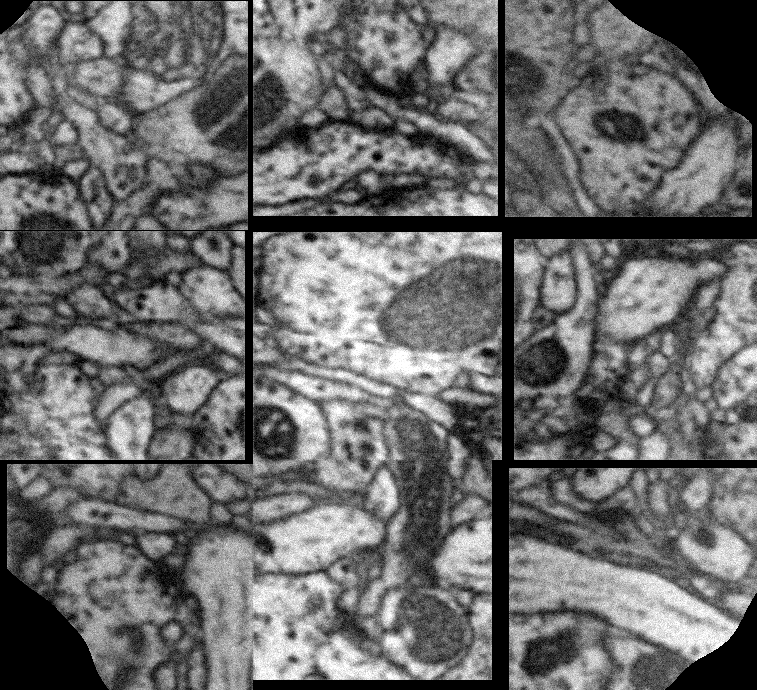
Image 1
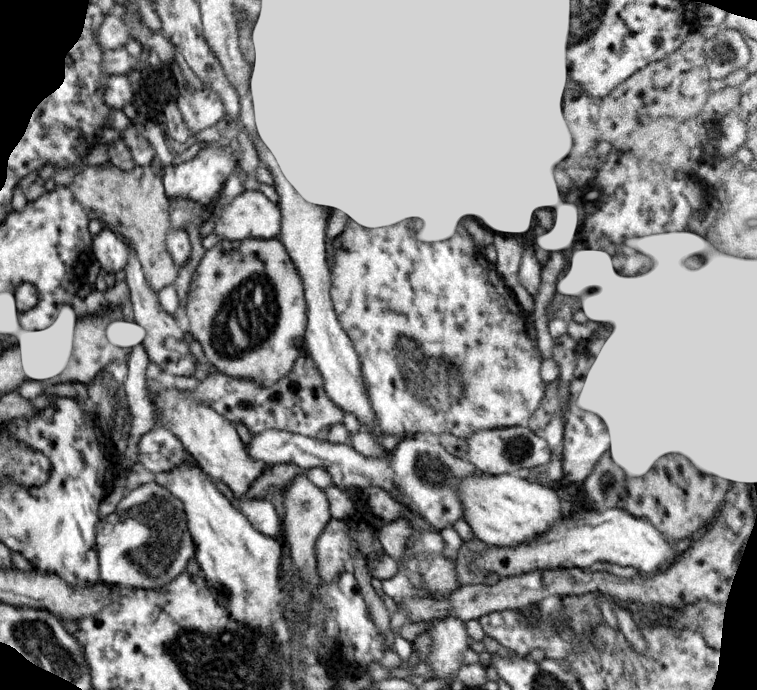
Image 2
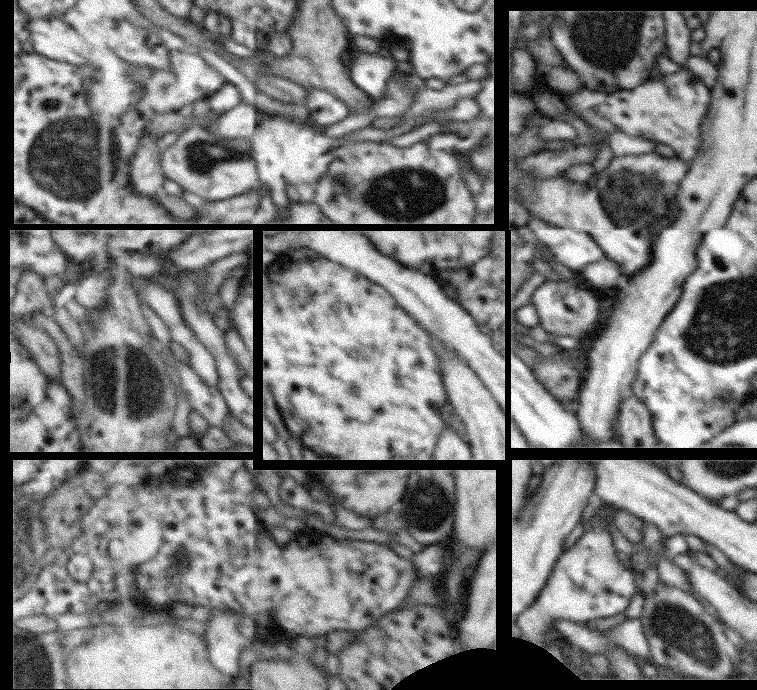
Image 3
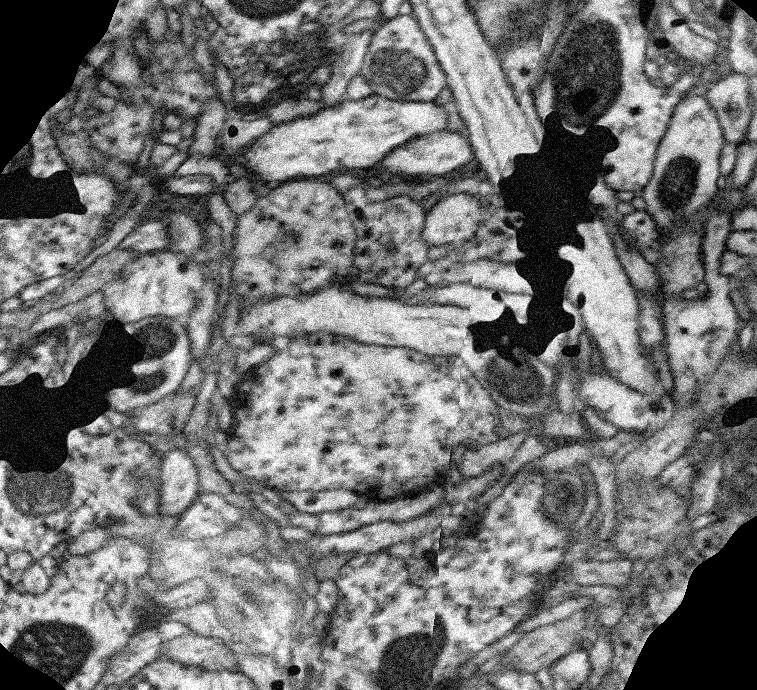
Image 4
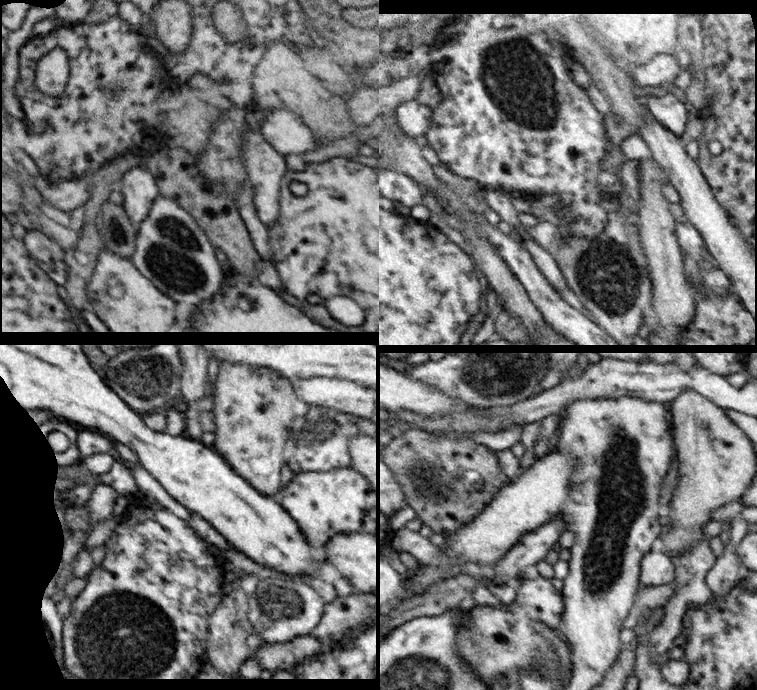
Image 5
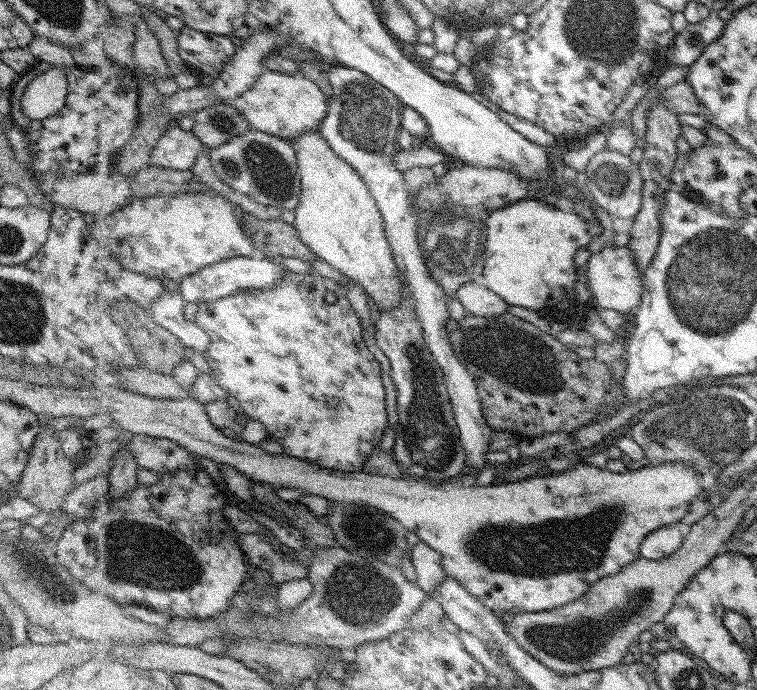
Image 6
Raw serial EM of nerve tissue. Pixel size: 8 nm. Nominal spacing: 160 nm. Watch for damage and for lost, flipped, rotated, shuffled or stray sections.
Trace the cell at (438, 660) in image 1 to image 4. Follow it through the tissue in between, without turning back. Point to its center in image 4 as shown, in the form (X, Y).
(400, 62)

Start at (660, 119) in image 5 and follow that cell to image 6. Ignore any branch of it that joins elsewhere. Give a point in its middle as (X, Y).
(198, 689)

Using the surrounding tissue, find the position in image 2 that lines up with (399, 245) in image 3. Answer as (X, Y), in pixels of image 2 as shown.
(287, 312)

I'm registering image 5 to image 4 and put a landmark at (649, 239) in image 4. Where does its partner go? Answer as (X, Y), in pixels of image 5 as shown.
(590, 543)

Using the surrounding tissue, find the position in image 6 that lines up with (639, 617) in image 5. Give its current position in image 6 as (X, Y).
(704, 524)

